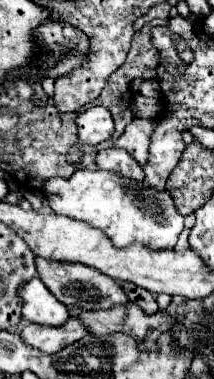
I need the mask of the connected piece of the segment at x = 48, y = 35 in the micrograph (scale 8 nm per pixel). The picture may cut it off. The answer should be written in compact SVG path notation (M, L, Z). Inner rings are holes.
M46 22L46 24L42 24L36 30L36 44L40 48L36 70L44 78L48 78L48 76L58 78L58 76L68 74L72 68L78 68L80 62L88 56L88 42L90 42L88 36L72 24L66 24L66 22Z

